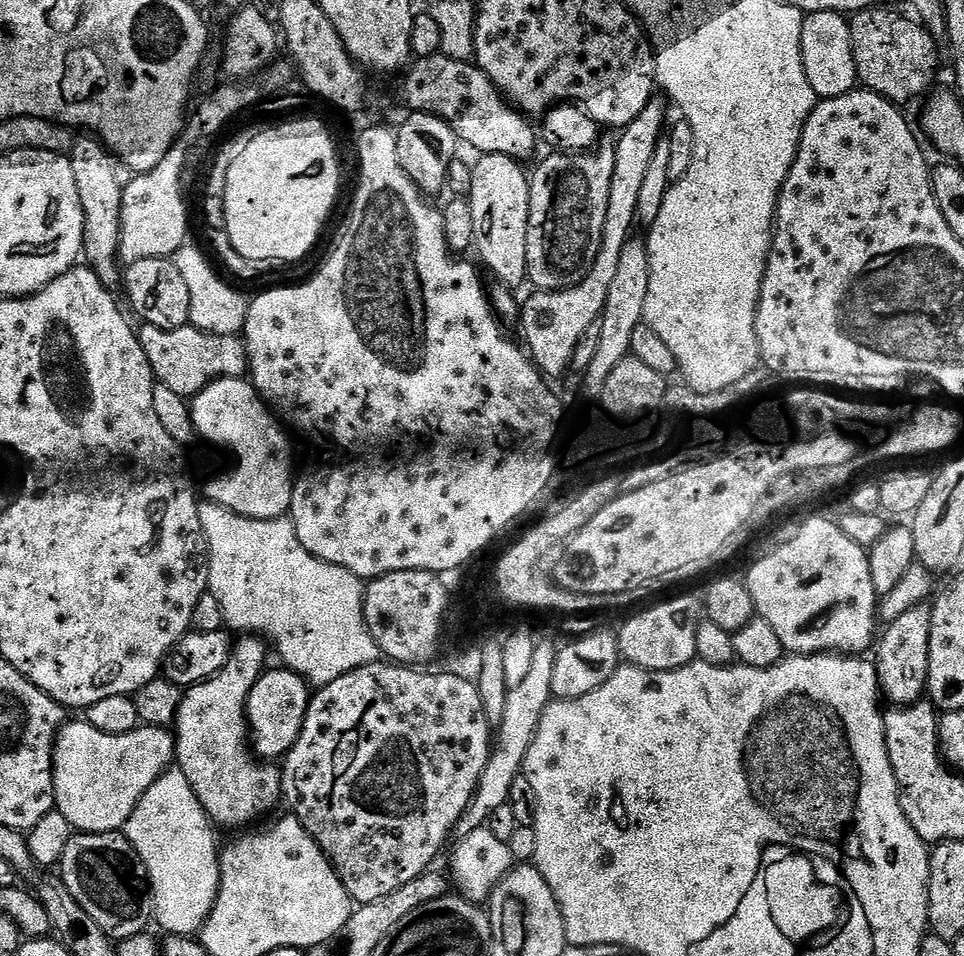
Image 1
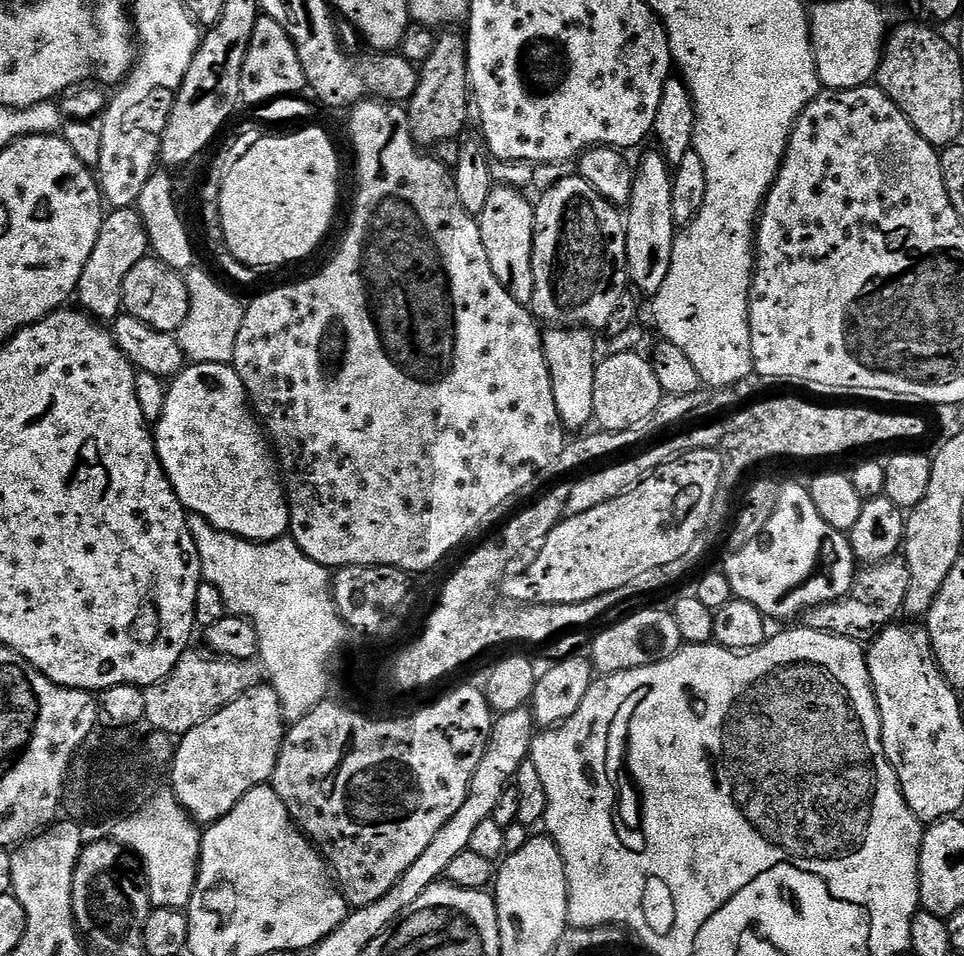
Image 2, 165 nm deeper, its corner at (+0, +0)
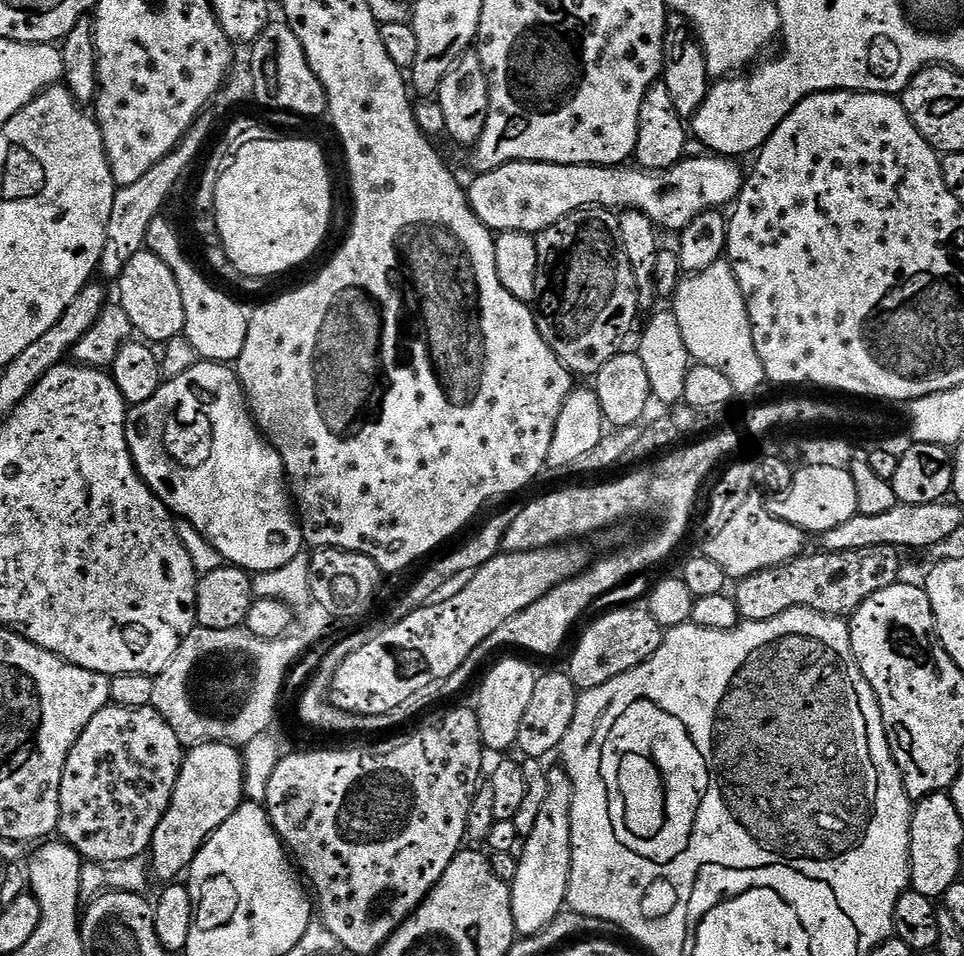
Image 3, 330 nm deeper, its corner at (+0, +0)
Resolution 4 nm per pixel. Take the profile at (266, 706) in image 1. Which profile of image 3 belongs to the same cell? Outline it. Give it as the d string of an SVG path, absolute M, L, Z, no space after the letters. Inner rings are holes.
M200 744L197 748L187 749L174 788L172 805L162 818L158 830L154 830L150 849L151 875L164 880L160 882L172 882L183 877L199 854L200 847L245 800L244 757L239 747L231 744Z

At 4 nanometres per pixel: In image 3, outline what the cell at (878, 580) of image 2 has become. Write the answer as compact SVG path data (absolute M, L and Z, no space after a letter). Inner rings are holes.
M867 546L849 552L818 551L817 556L801 554L788 564L743 577L734 591L741 621L762 622L791 608L813 608L823 616L851 617L878 590L894 586L901 579L901 549L894 546Z

